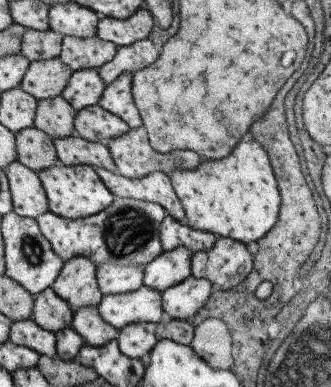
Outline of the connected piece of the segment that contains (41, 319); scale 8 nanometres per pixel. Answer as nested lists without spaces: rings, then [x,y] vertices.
[[[52,287],[35,296],[32,319],[44,330],[55,333],[70,328],[73,313],[71,306]]]

